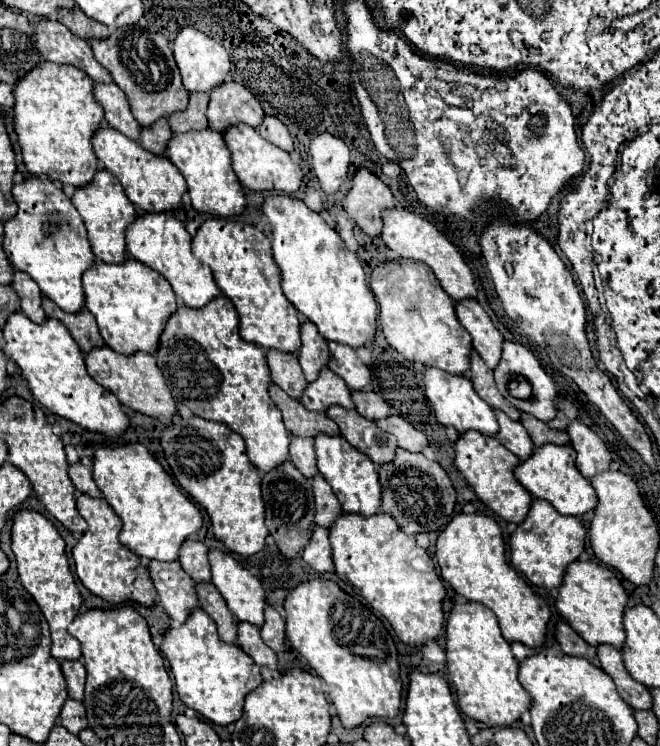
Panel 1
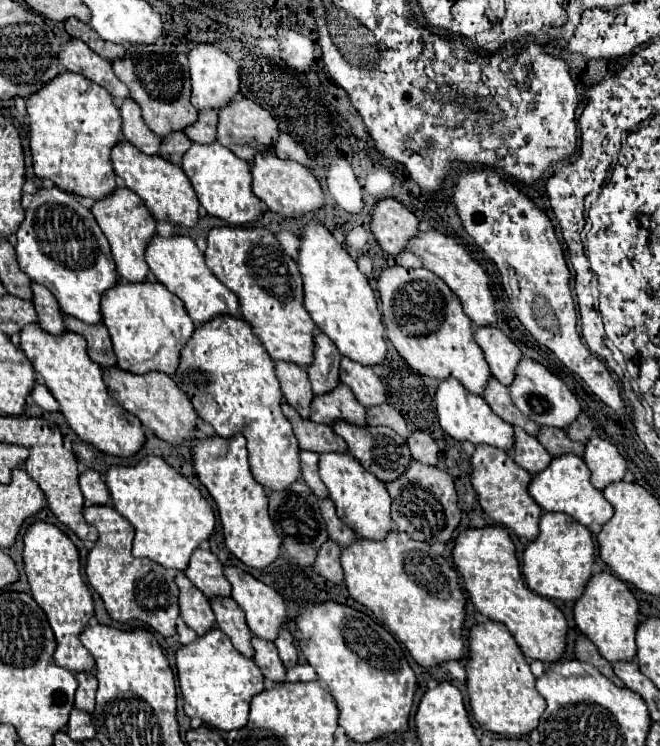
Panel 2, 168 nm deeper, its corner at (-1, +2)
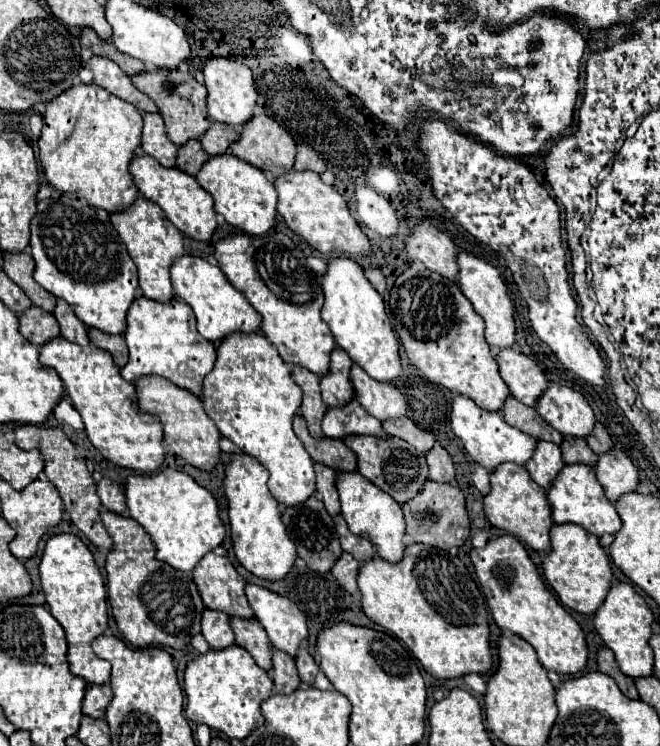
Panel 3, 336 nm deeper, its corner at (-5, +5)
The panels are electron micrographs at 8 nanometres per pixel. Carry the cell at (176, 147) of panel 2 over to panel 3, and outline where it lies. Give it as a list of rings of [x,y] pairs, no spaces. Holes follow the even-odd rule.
[[[189,139],[177,151],[177,167],[189,175],[195,175],[201,169],[201,163],[205,163],[205,159],[207,159],[207,153],[203,151],[197,139]]]

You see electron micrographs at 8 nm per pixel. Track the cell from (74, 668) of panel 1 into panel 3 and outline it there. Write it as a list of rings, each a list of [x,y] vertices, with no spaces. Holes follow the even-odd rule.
[[[89,683],[87,689],[85,689],[83,713],[91,715],[91,717],[103,717],[109,699],[111,699],[111,687],[109,687],[109,683],[103,683],[103,685]]]

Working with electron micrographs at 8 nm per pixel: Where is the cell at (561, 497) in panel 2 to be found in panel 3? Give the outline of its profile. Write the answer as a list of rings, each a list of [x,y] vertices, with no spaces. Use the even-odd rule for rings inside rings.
[[[583,463],[565,465],[553,479],[551,487],[547,489],[547,501],[551,505],[551,517],[555,523],[581,525],[595,537],[601,537],[603,533],[615,535],[621,529],[621,519],[615,511],[615,505],[605,497],[603,487],[599,485],[591,465],[583,465]]]

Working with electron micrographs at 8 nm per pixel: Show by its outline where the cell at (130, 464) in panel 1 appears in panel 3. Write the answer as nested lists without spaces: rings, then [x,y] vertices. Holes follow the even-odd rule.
[[[167,467],[149,475],[129,475],[125,483],[127,513],[149,533],[159,561],[169,563],[179,571],[193,571],[199,559],[221,545],[225,525],[219,517],[215,497],[187,473]]]

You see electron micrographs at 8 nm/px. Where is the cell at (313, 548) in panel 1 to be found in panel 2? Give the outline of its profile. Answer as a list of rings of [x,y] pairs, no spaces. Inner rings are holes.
[[[327,540],[315,560],[317,572],[327,578],[333,584],[343,582],[343,568],[341,568],[341,546],[337,546],[333,540]]]

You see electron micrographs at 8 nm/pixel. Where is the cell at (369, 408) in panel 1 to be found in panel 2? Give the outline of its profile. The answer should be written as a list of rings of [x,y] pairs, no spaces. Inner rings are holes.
[[[389,404],[369,408],[367,410],[367,424],[369,426],[389,426],[389,428],[393,428],[405,440],[411,434],[409,428],[407,428],[407,424],[405,424],[405,420],[403,420],[403,416],[395,408],[391,408]]]

